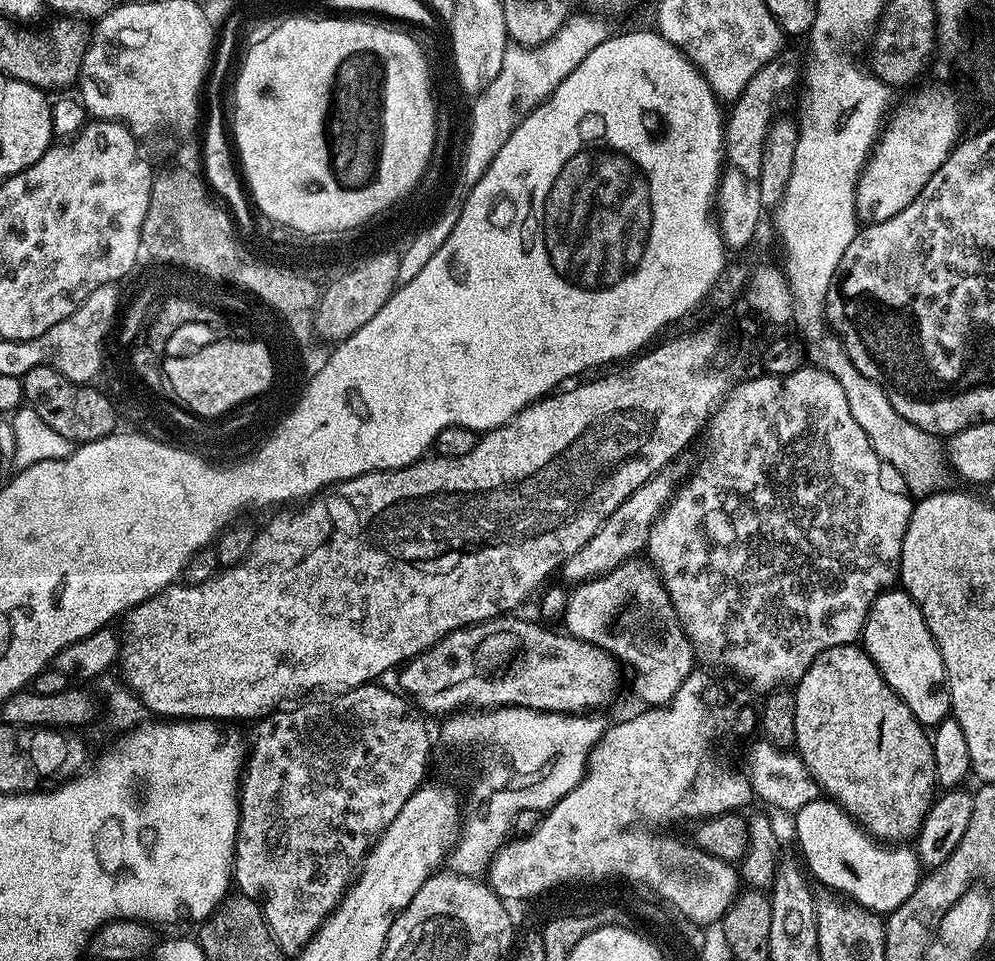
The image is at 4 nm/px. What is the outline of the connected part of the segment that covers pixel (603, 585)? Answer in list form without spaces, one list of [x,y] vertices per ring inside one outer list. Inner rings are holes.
[[[647,559],[626,560],[609,572],[577,583],[571,589],[562,621],[568,635],[593,644],[615,658],[621,665],[624,663],[632,667],[632,688],[645,700],[645,705],[661,706],[667,704],[669,700],[674,700],[692,672],[692,660],[694,661],[692,642],[688,639],[680,615],[674,608],[674,602],[670,600],[670,594],[660,578],[660,573]]]

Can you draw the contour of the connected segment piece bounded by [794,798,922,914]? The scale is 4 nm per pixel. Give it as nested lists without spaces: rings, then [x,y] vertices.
[[[831,798],[808,802],[797,810],[794,819],[795,843],[800,844],[799,855],[815,883],[817,880],[833,888],[836,891],[833,893],[877,914],[895,911],[914,894],[922,875],[922,865],[911,847],[893,846],[873,838]]]

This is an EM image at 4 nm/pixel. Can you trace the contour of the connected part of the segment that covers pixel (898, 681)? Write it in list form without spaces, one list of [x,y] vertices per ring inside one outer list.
[[[885,590],[877,596],[864,622],[862,647],[878,666],[885,682],[910,706],[919,724],[935,726],[950,715],[952,699],[940,648],[926,626],[922,610],[907,592]]]

